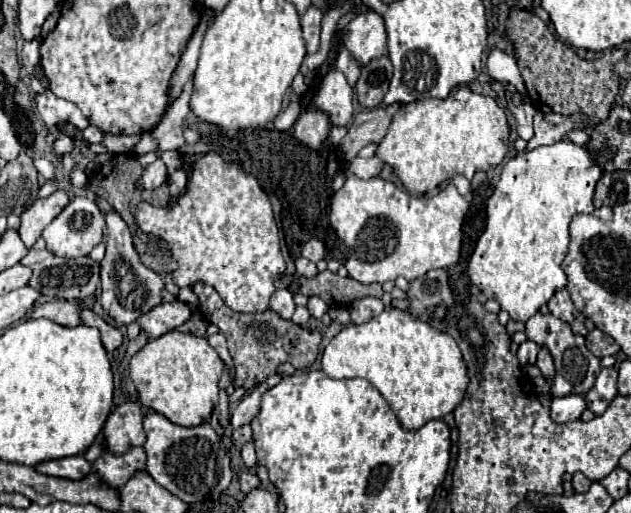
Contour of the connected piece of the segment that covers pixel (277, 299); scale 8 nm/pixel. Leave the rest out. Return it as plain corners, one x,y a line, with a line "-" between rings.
277,289
271,295
271,305
269,305
277,315
281,315
283,319
291,319
293,311
295,311
295,303
293,303
293,293
287,289

